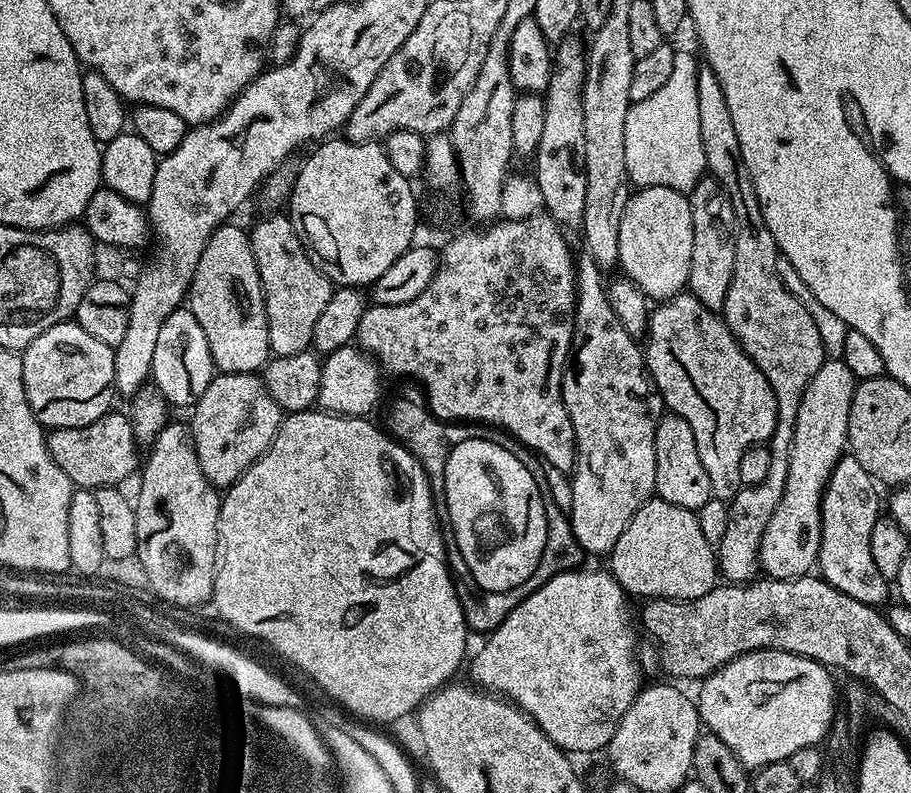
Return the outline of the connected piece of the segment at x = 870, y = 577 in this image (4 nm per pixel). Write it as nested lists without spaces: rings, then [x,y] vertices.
[[[851,454],[841,456],[838,463],[832,467],[828,484],[824,487],[824,495],[820,497],[820,558],[818,561],[821,579],[849,595],[850,598],[854,598],[855,601],[873,606],[880,605],[879,603],[886,596],[889,584],[887,577],[879,572],[871,553],[871,527],[882,516],[882,496],[880,500],[876,488],[878,489],[877,481],[873,480],[872,475]]]

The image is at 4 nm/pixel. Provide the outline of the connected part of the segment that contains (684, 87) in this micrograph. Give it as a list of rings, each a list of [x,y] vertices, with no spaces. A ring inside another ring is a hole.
[[[683,50],[674,58],[674,72],[666,78],[659,90],[654,90],[650,98],[628,105],[626,114],[626,170],[628,179],[636,186],[666,186],[675,192],[691,192],[693,186],[705,175],[708,163],[702,150],[702,130],[698,130],[698,60]]]

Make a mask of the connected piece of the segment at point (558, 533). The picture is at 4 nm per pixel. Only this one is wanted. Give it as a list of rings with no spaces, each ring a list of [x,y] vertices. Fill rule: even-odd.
[[[546,472],[540,476],[540,483],[537,484],[542,498],[542,506],[546,514],[546,522],[548,523],[548,537],[546,538],[546,546],[542,558],[538,562],[538,566],[534,570],[534,574],[528,579],[527,584],[521,584],[519,588],[511,588],[509,592],[499,593],[498,600],[504,604],[492,604],[493,597],[488,594],[481,594],[479,591],[466,590],[460,592],[460,602],[464,606],[464,619],[468,621],[469,629],[473,633],[484,632],[483,634],[491,634],[494,629],[498,628],[505,618],[510,614],[513,606],[520,603],[522,597],[529,596],[533,588],[538,588],[545,584],[551,576],[556,576],[560,572],[570,572],[581,567],[580,564],[586,559],[586,553],[580,544],[574,538],[574,530],[572,529],[572,521],[569,513],[560,509],[560,504],[556,501],[556,496],[552,493],[550,476]]]

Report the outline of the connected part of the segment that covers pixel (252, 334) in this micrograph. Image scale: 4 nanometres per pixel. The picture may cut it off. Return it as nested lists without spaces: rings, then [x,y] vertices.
[[[225,222],[212,233],[212,237],[206,242],[206,250],[202,250],[202,258],[198,262],[196,273],[192,276],[192,286],[188,290],[186,307],[194,314],[194,318],[198,318],[198,326],[202,326],[202,330],[206,330],[206,342],[210,342],[210,354],[212,355],[213,365],[221,373],[250,372],[256,374],[268,363],[271,353],[271,342],[268,337],[267,302],[264,300],[263,282],[260,281],[259,267],[256,264],[252,242],[247,231],[243,232],[242,229],[235,228],[232,222]]]

